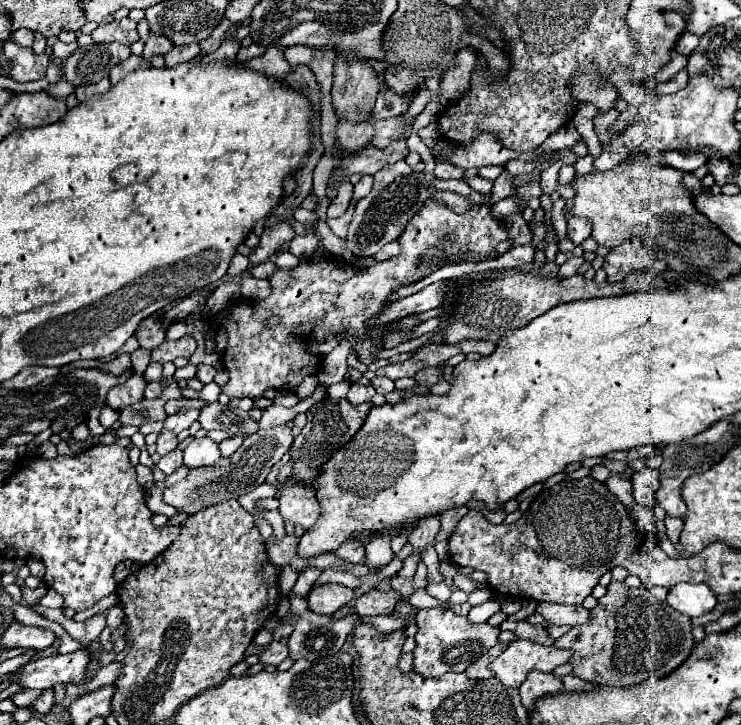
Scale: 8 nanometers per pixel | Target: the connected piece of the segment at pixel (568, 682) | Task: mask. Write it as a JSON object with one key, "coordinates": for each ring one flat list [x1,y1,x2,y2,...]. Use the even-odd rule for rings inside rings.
{"coordinates":[[566,674,566,676,562,678,562,682,564,682,566,690,584,690,584,692,588,692,588,690,592,690,592,688,594,688,594,686,590,686,586,680,576,678,574,674]]}

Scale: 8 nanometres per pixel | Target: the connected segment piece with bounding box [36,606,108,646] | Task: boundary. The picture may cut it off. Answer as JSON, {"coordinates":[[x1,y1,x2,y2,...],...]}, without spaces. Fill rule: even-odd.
{"coordinates":[[38,606,36,612,42,612,46,618,58,620,58,622,66,628,66,632,68,632,74,640,84,642,84,646,92,644,92,642,100,636,100,632,102,632,104,626,106,626,106,614,108,614,108,610,104,610,104,612,88,618,88,620,84,620,84,622,76,622,76,620,66,618,62,610,48,610,48,608]]}

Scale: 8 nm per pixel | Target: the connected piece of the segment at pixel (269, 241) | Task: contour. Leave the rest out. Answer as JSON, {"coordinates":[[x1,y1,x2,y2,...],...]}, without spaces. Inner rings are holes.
{"coordinates":[[278,222,272,228,264,228,264,234,260,236,260,244,252,248,248,256,250,264,260,264,260,262,270,260,292,238,294,238,294,230,286,222]]}

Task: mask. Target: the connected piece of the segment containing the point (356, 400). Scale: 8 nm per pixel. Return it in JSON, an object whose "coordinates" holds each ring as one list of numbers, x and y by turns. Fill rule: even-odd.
{"coordinates":[[352,384,350,386,350,390,348,390,348,400,352,402,352,404,362,404,362,402,368,402,368,400,372,400,372,396,376,394,376,390,374,390,374,386,360,386,360,384]]}

